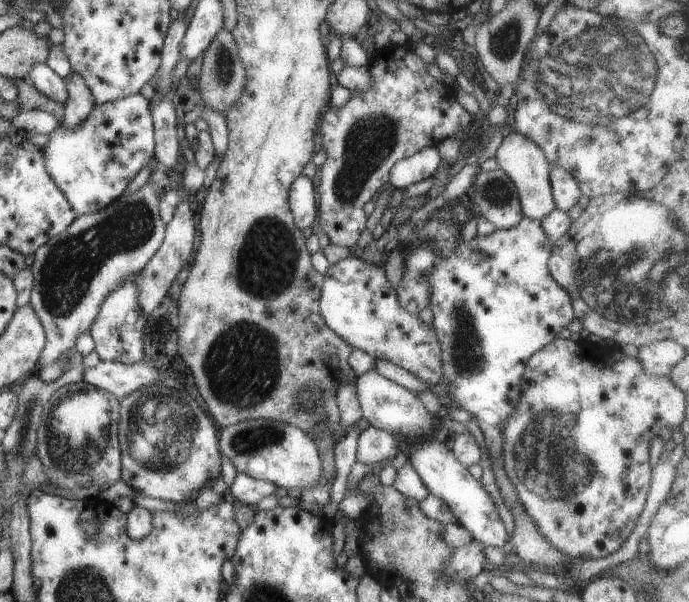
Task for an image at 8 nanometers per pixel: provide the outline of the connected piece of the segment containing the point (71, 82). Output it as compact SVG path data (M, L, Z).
M70 72L64 79L68 88L68 102L64 105L64 119L61 123L66 128L80 126L94 107L94 98L90 96L90 88L86 88L84 78L76 72Z

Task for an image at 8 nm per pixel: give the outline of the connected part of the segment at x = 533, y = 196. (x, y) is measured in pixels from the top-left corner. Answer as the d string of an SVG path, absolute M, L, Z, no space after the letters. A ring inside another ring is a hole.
M508 129L500 148L496 150L495 158L498 168L508 174L518 190L524 217L542 221L542 218L556 209L552 184L550 184L552 166L544 152L534 142L524 138L522 134Z

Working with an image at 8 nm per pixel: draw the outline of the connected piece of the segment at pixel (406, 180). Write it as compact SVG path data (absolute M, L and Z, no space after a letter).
M431 145L413 156L398 160L390 170L387 184L394 190L404 189L411 184L429 179L436 173L441 161L438 145Z

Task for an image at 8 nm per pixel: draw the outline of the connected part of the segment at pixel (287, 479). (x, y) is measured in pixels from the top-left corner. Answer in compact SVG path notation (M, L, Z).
M249 419L224 427L221 431L219 450L247 476L272 482L287 491L293 488L301 491L312 489L324 476L322 458L314 438L298 426L278 420Z

